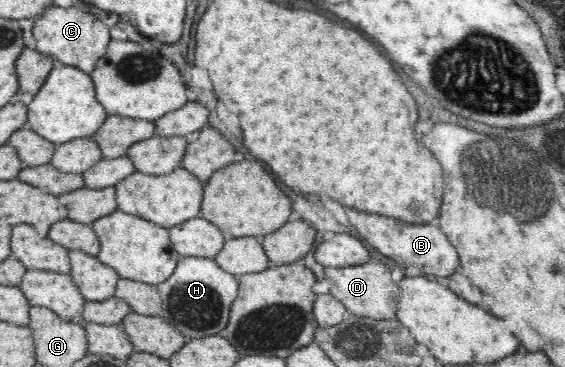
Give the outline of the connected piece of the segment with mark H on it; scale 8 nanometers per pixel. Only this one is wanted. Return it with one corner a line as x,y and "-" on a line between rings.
181,257
170,278
157,285
160,291
159,316
178,329
188,341
192,338
218,335
228,325
230,306
236,300
237,276
222,270
211,258

